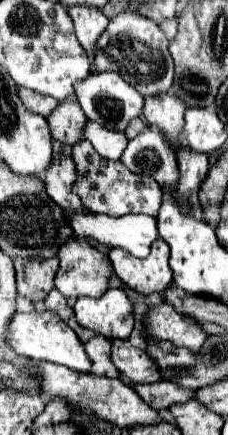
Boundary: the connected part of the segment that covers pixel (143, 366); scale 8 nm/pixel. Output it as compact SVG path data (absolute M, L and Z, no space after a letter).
M114 339L112 341L112 363L116 369L134 383L156 383L162 381L158 371L158 363L146 355L144 349L132 347L128 341Z

